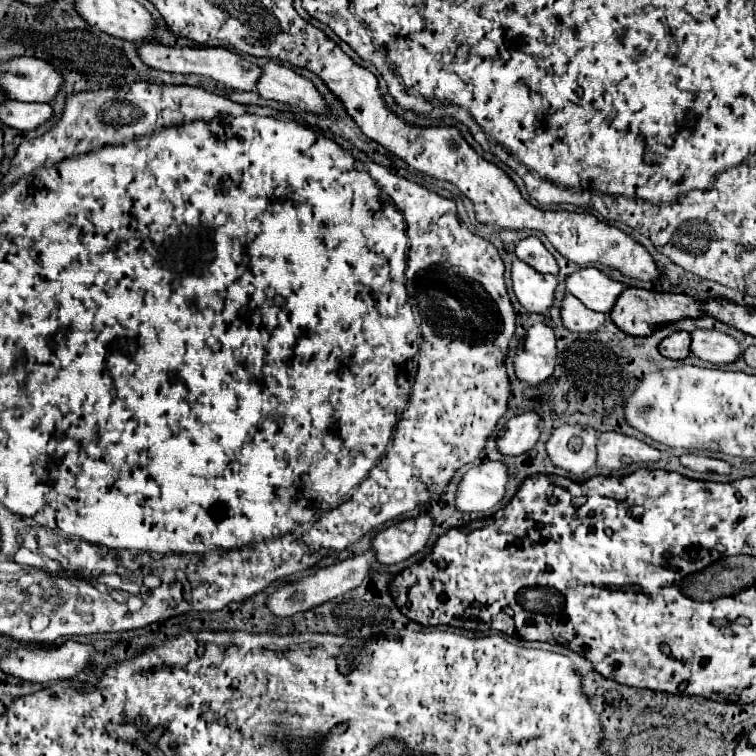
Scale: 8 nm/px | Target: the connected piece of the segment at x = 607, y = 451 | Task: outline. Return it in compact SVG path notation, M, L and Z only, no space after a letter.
M599 432L597 436L597 466L609 470L625 468L631 462L657 462L659 456L657 448L631 436L617 432Z

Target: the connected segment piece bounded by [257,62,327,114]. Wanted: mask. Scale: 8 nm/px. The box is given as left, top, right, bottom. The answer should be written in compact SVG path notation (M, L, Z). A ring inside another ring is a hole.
M267 62L263 66L263 78L259 78L257 94L265 100L285 102L313 114L327 114L327 104L315 86L291 68L275 62Z

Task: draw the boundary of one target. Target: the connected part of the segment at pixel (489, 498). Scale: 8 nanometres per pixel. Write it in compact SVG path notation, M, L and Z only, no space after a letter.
M483 462L467 470L455 492L455 510L489 512L505 494L507 468L501 462Z

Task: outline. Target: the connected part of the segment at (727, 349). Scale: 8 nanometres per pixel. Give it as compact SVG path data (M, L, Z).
M693 330L691 354L711 364L727 364L741 356L741 348L737 340L719 330Z

